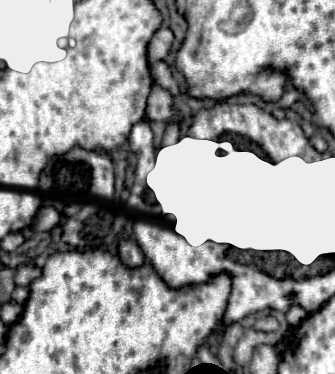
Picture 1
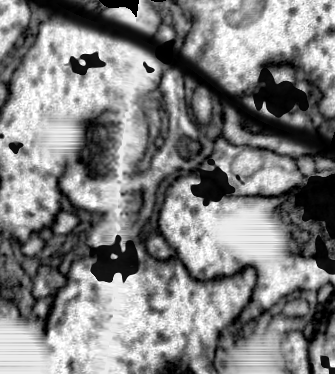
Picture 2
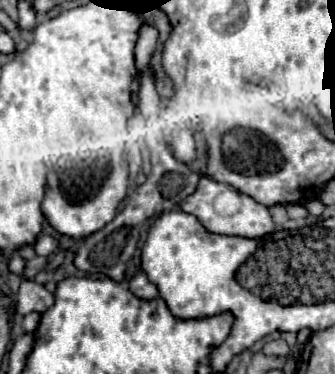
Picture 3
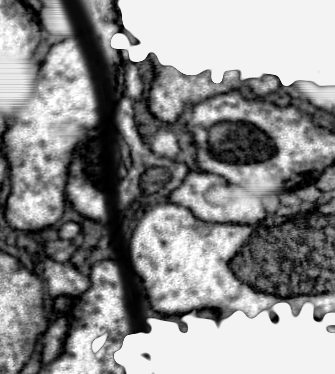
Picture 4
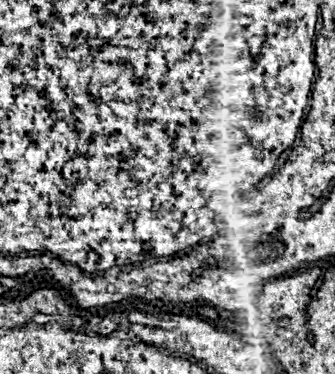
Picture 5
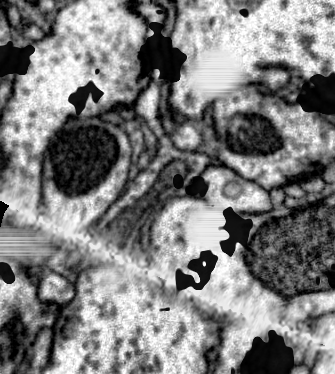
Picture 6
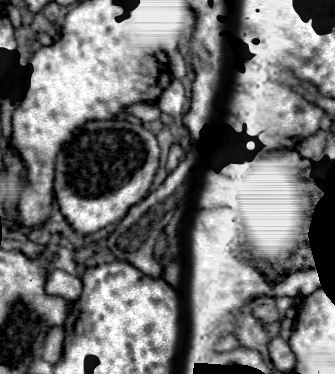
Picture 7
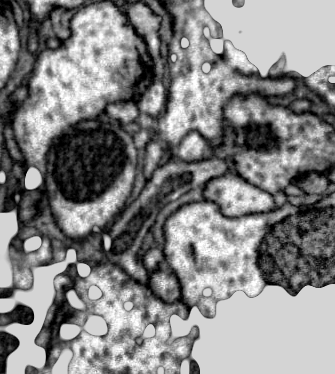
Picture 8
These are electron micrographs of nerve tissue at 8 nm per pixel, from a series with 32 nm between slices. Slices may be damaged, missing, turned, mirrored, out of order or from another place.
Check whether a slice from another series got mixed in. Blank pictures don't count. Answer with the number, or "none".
5

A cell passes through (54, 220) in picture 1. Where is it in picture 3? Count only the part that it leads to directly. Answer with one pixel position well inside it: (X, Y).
(45, 245)

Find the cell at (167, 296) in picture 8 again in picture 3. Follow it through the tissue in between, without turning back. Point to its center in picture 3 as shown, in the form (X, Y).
(139, 284)

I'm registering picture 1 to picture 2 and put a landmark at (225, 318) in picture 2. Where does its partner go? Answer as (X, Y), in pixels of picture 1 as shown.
(199, 326)

